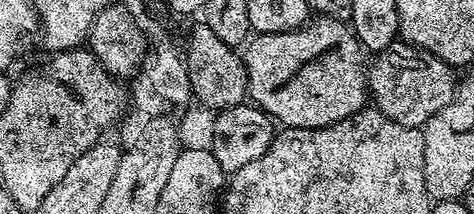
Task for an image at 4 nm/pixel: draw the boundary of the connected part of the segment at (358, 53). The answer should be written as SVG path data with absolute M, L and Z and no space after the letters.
M317 18L296 28L294 32L266 32L254 35L243 52L249 79L248 99L252 101L256 96L265 96L275 86L285 84L285 80L289 82L291 72L301 72L311 66L311 62L317 60L317 54L323 50L337 50L337 54L331 56L335 60L325 60L325 64L329 68L329 74L341 82L341 104L329 110L330 122L334 124L340 120L348 120L356 112L362 111L367 104L367 68L365 64L361 65L363 49L352 27L344 20L332 18L325 18L325 26L319 26Z

